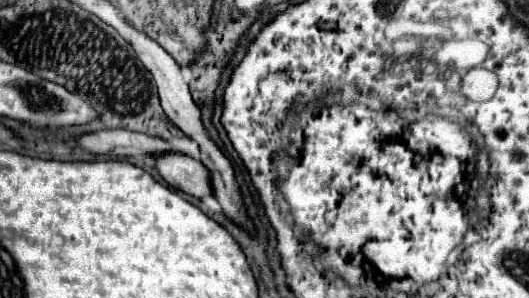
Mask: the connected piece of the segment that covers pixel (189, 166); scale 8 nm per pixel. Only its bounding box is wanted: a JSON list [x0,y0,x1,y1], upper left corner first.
[153,152,211,198]

